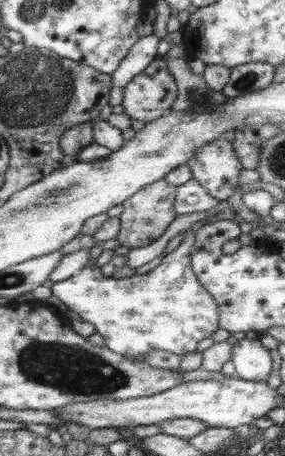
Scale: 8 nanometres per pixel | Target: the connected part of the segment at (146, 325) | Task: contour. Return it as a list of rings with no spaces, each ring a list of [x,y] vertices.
[[[196,227],[186,230],[179,246],[165,254],[162,262],[149,272],[119,279],[104,276],[91,261],[87,249],[64,254],[48,276],[53,283],[51,294],[66,305],[69,316],[92,323],[95,332],[102,336],[102,346],[118,355],[142,362],[150,349],[162,349],[180,356],[194,351],[200,339],[210,337],[219,328],[216,302],[198,283],[191,268],[190,256],[196,232]]]

